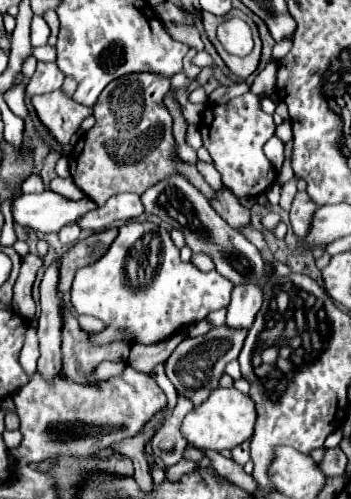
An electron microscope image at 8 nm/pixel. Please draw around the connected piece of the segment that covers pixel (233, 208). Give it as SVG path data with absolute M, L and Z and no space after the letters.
M224 187L222 191L218 191L212 199L210 199L210 205L214 207L214 211L234 229L238 227L244 227L250 223L250 213L248 209L238 201L238 197L234 197L234 193Z

